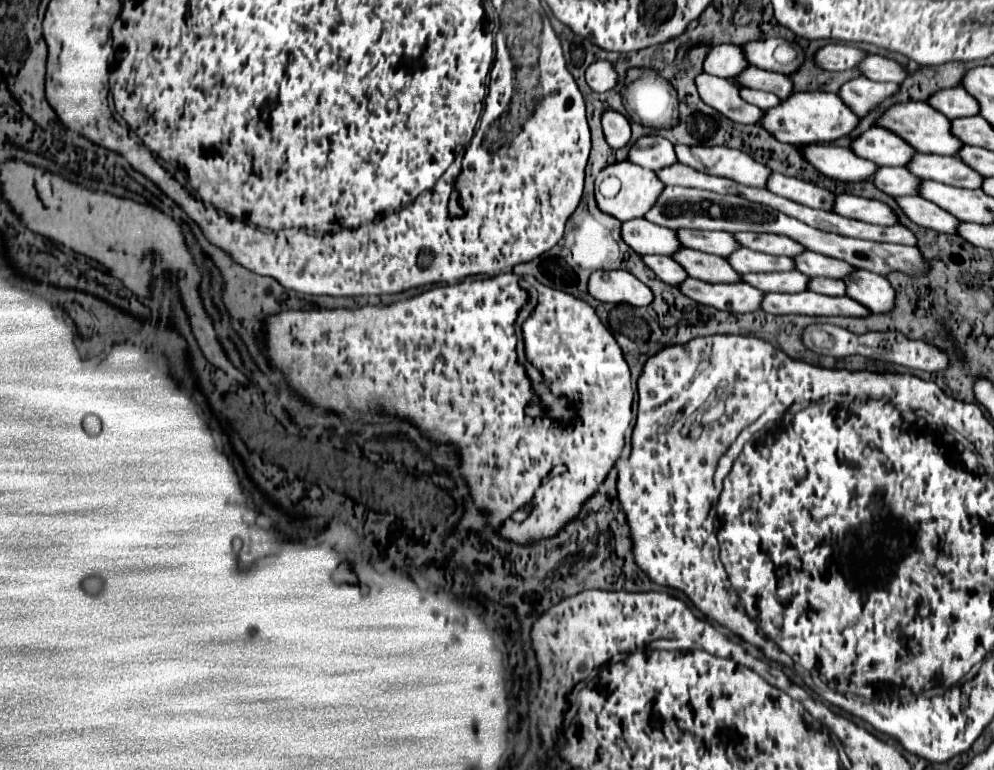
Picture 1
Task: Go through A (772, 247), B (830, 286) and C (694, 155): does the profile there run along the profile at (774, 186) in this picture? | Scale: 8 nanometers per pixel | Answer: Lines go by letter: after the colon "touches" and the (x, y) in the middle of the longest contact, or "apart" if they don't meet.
A: apart
B: apart
C: touches (768, 178)

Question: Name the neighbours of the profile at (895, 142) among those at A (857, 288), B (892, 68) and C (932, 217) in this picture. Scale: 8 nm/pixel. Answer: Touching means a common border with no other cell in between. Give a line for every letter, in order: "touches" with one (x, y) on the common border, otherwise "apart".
A: apart
B: apart
C: apart

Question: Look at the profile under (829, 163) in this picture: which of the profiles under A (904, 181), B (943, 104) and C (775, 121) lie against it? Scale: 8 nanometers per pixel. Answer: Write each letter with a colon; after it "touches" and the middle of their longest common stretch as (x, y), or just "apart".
A: touches (874, 174)
B: apart
C: touches (818, 143)

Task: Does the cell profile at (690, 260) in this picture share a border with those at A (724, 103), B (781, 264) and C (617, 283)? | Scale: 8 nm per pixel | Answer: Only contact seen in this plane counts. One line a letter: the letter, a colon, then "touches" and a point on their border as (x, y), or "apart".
A: apart
B: touches (733, 268)
C: apart

